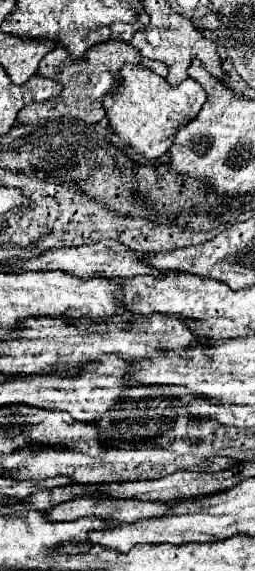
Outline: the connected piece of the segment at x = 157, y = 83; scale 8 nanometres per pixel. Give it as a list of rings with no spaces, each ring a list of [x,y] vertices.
[[[126,64],[120,68],[118,76],[120,82],[116,90],[104,98],[104,110],[110,126],[142,156],[160,158],[170,150],[178,128],[198,116],[202,104],[206,102],[204,88],[192,78],[186,78],[178,86],[170,86],[162,76],[140,64]]]

